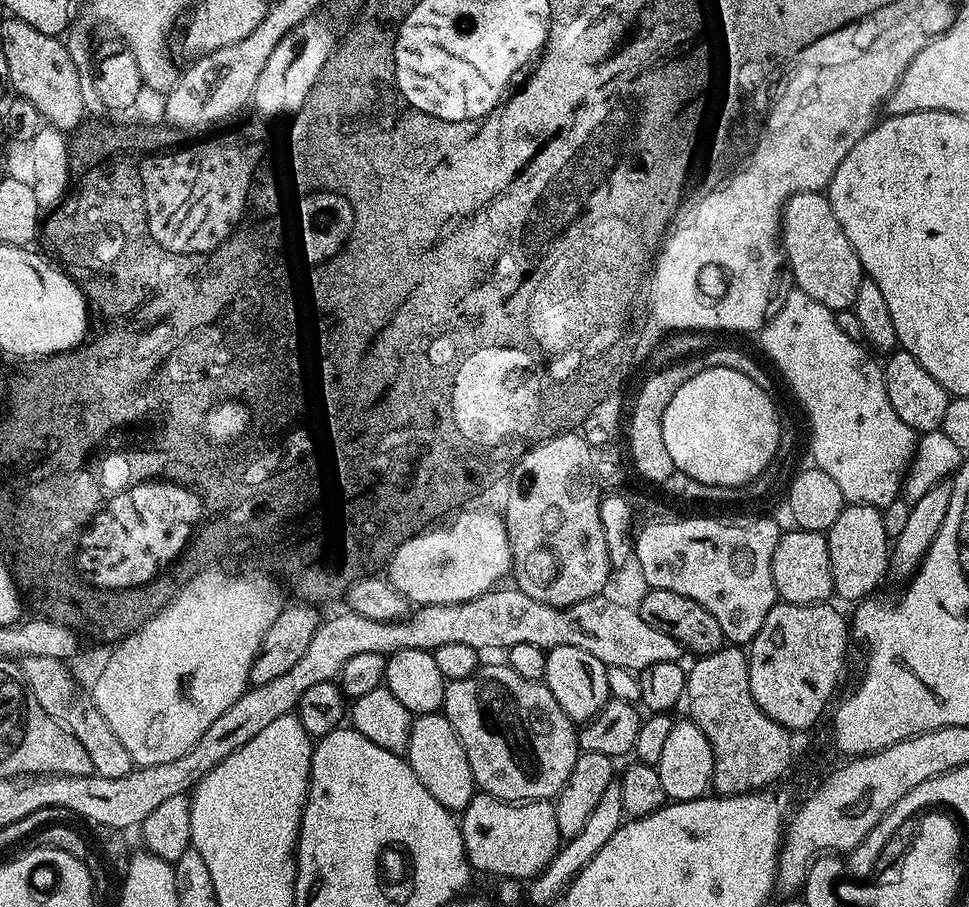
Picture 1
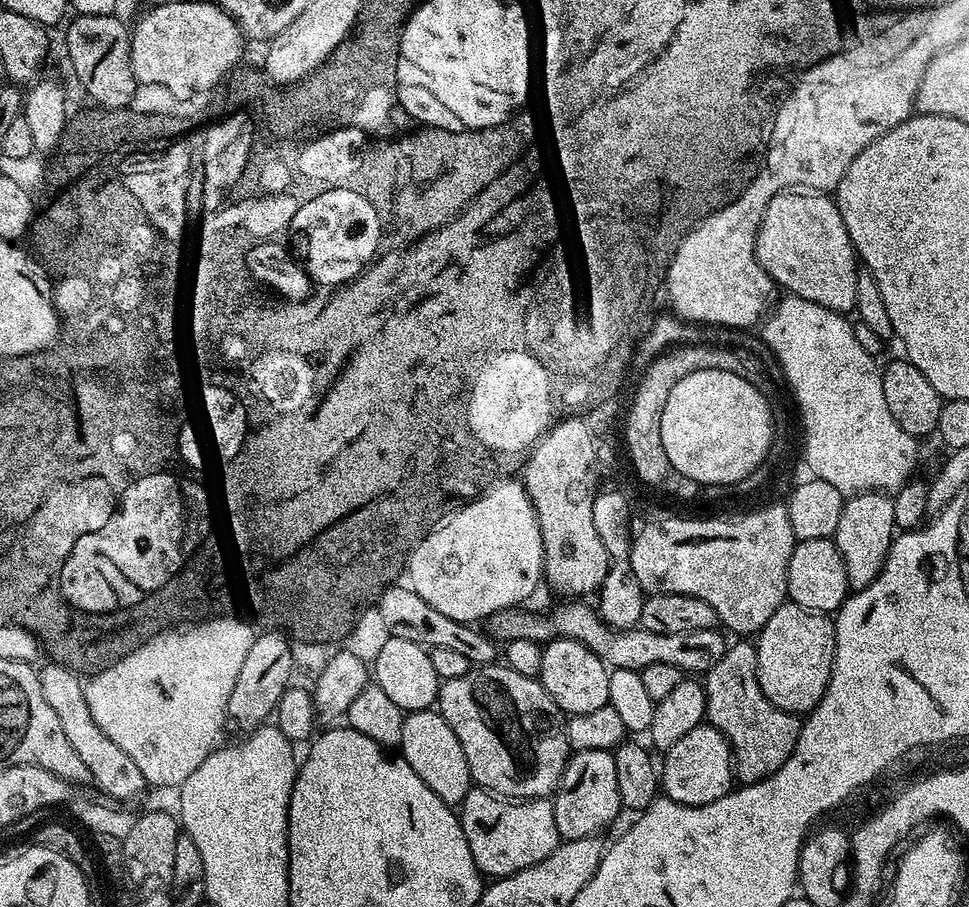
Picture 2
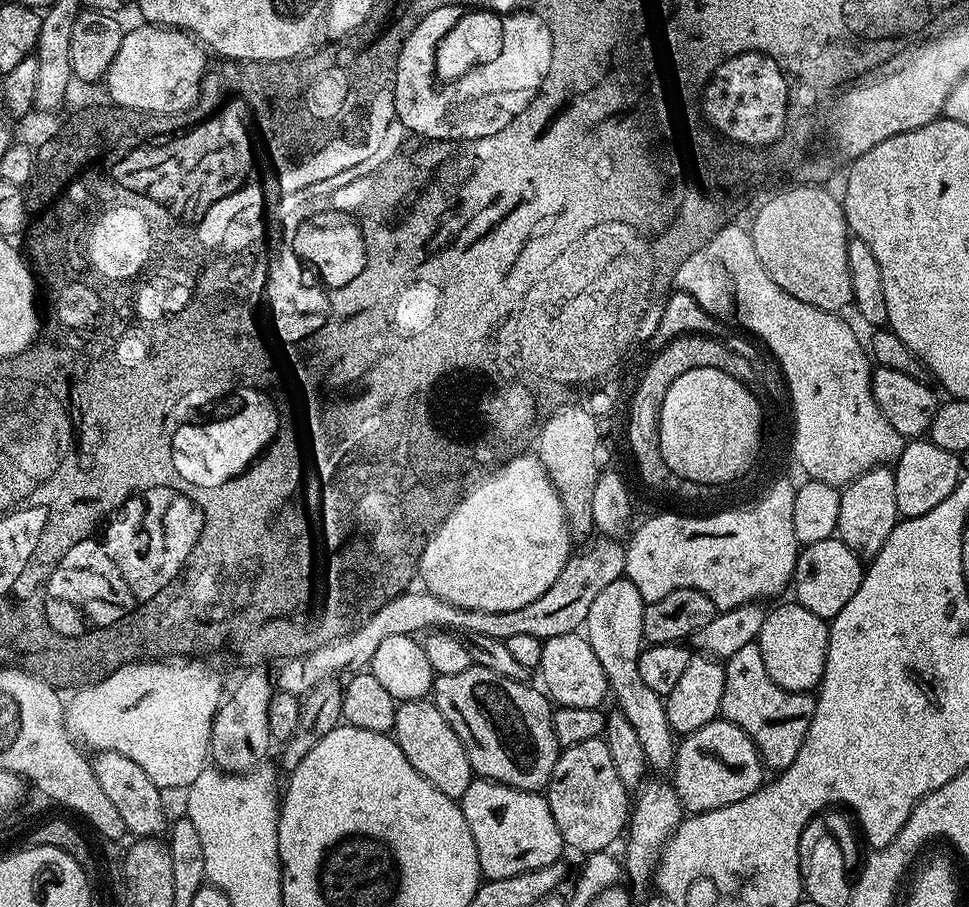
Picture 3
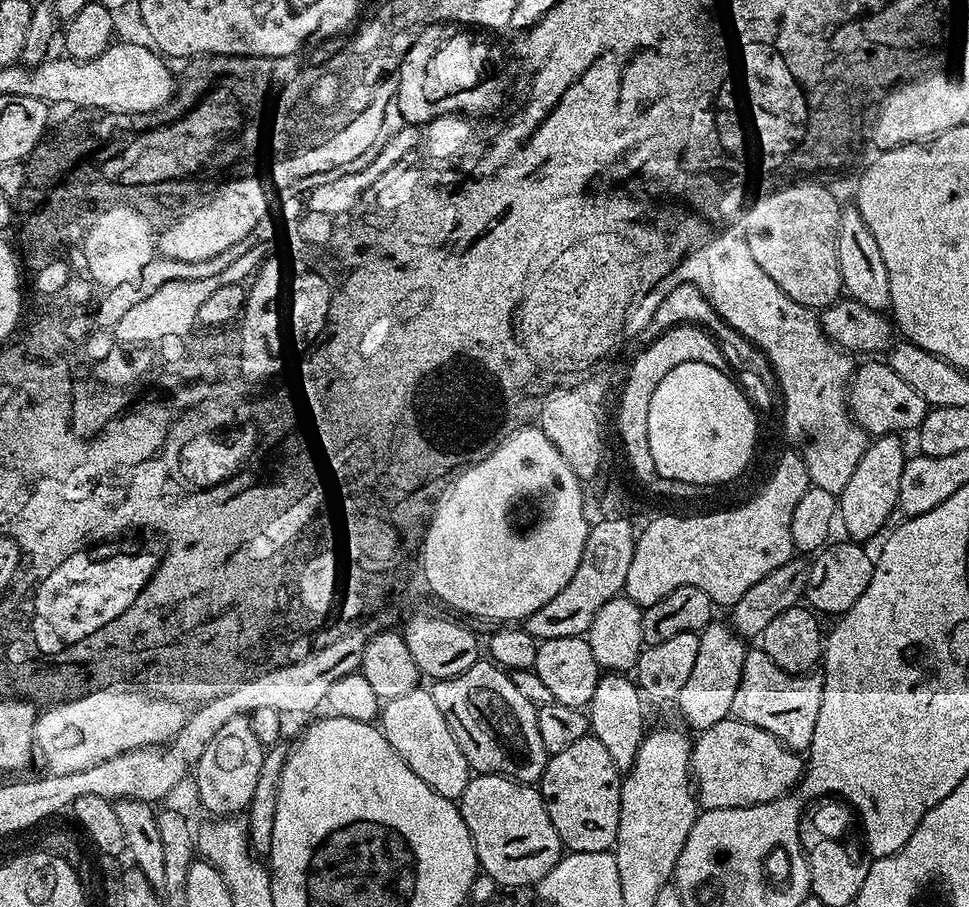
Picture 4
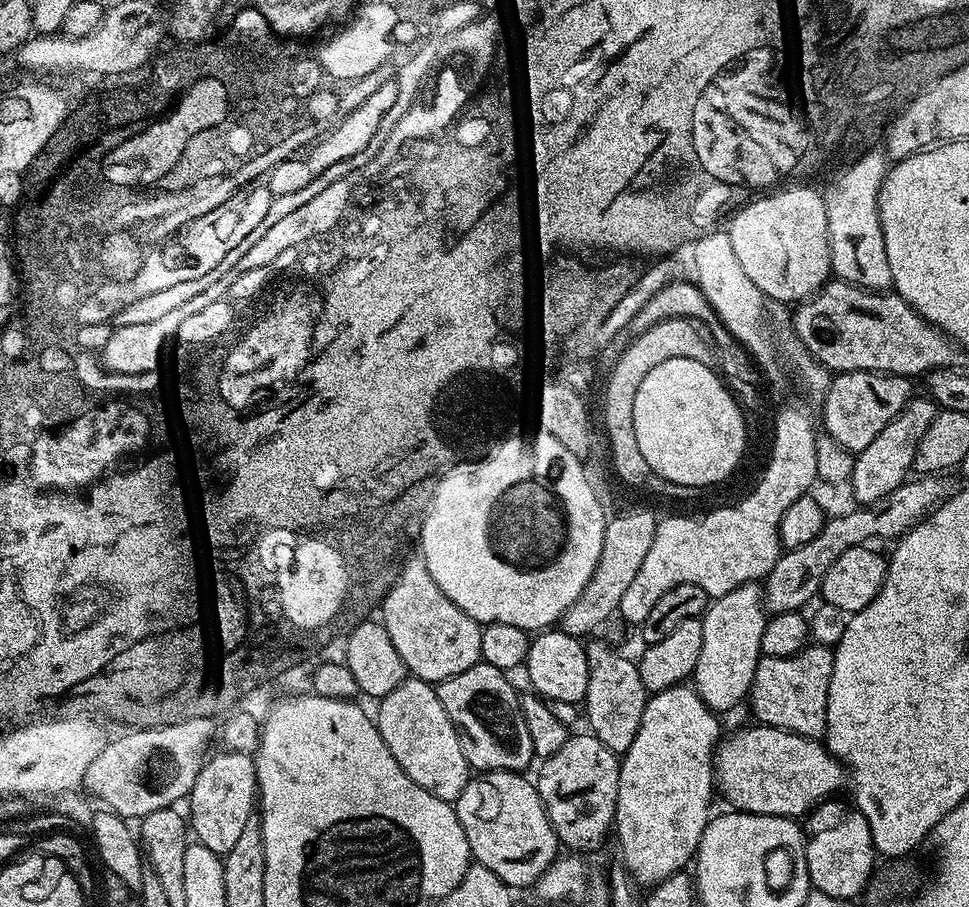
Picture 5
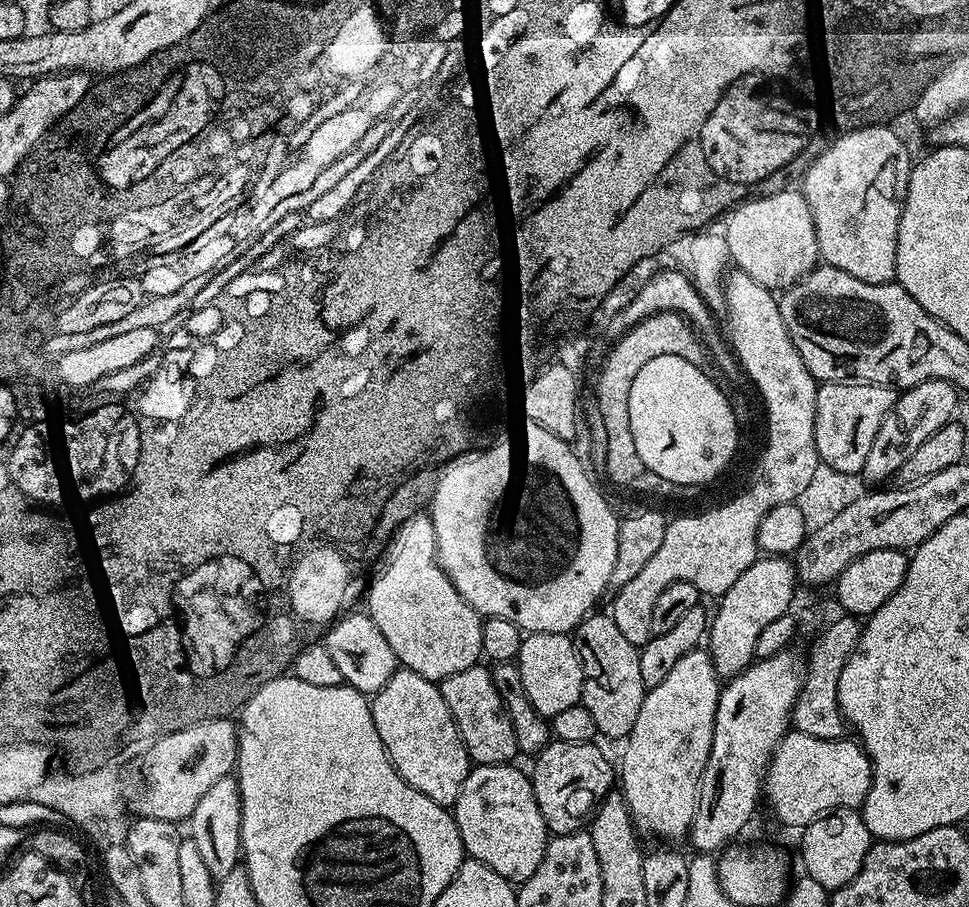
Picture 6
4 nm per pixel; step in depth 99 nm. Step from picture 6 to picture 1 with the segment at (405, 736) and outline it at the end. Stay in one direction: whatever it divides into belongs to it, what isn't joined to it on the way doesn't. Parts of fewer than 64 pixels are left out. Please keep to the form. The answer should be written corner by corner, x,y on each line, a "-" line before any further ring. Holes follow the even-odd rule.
443,711
426,712
413,719
406,759
414,774
418,774
418,782
422,782
422,786
426,786
426,790
430,790
434,799
442,802
442,806
446,806
449,812
463,813
464,807
477,795
476,779
470,770
466,750

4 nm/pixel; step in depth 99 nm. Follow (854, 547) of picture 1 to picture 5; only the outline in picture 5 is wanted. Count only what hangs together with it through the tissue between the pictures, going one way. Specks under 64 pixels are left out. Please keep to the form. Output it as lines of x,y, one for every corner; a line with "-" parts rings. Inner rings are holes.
917,395
909,400
903,412
897,414
884,427
882,434
878,434
878,438
874,438
870,446
866,446
866,450
855,453
850,485
857,505
878,502
886,498
886,494
898,490
898,486
902,486
909,479
914,450
918,450
918,442
922,442
922,434
926,434
930,422
934,422
937,411
936,403
928,399
927,395

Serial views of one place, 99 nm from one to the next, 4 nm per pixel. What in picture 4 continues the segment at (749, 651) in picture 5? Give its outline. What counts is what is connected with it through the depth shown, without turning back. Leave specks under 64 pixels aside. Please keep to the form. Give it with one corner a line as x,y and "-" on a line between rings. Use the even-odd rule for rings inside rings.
727,623
707,624
703,632
699,633
699,638
698,658
694,661
686,686
682,686
682,690
676,695
674,701
675,707
680,707
685,722
689,724
687,727
696,728
695,730
703,730
729,719
746,651
745,641
737,636

